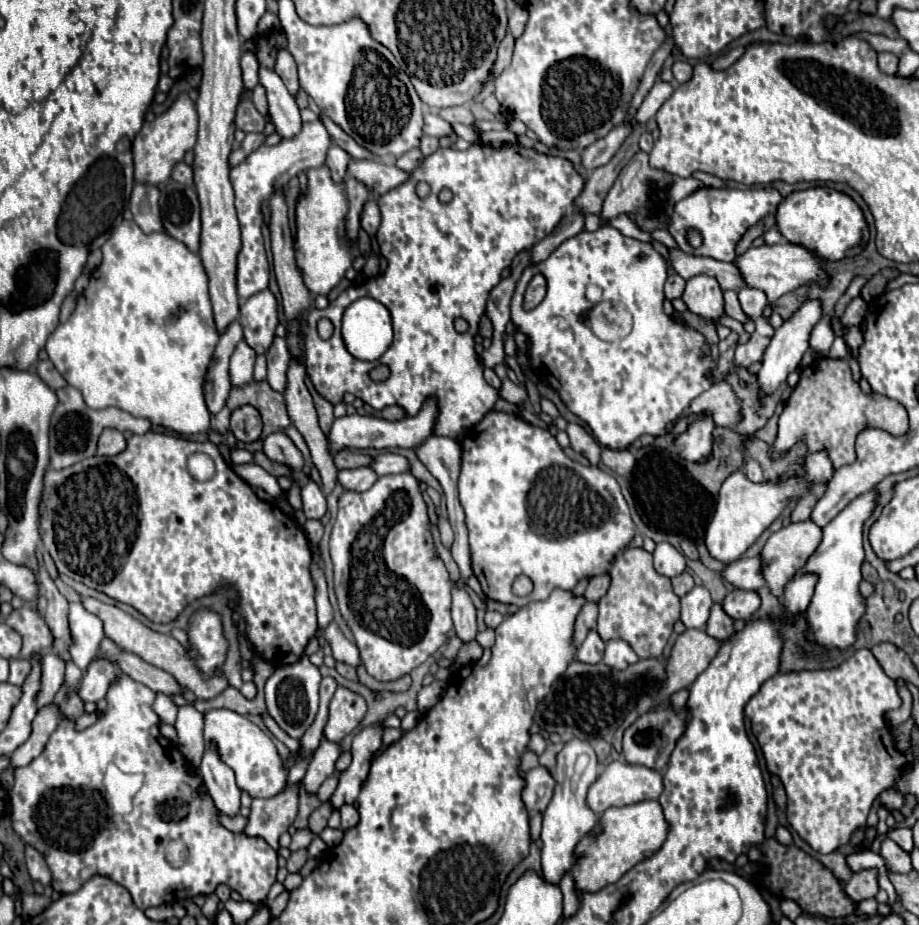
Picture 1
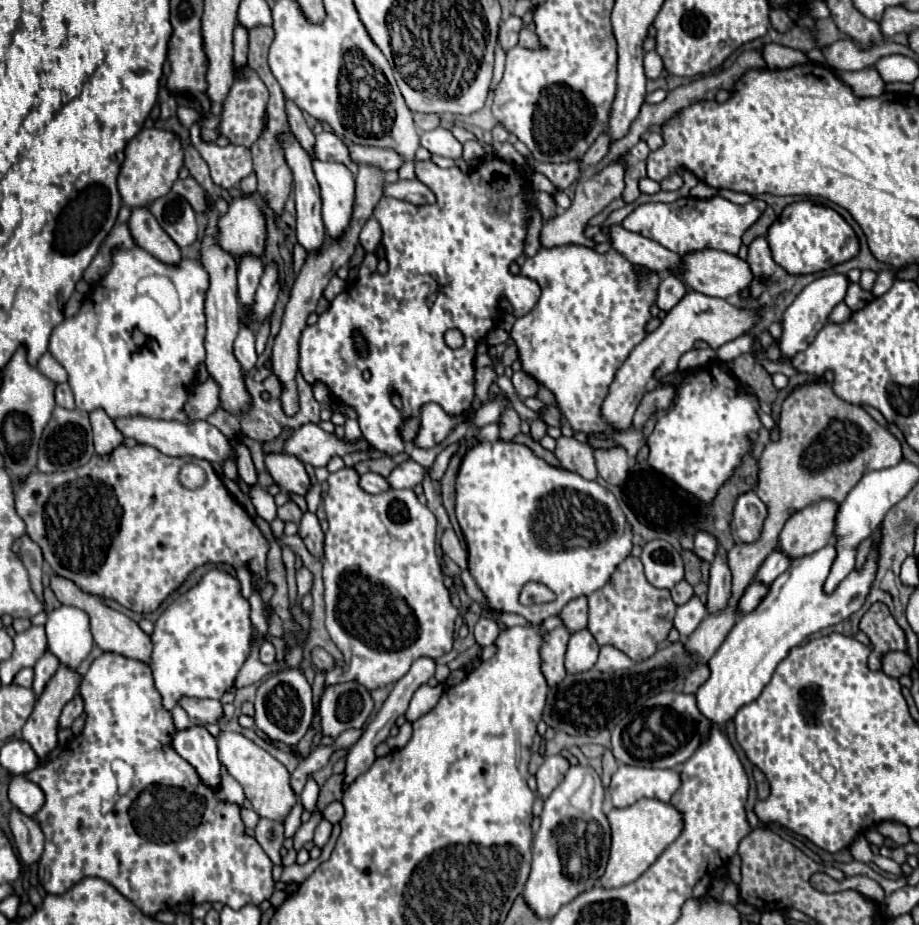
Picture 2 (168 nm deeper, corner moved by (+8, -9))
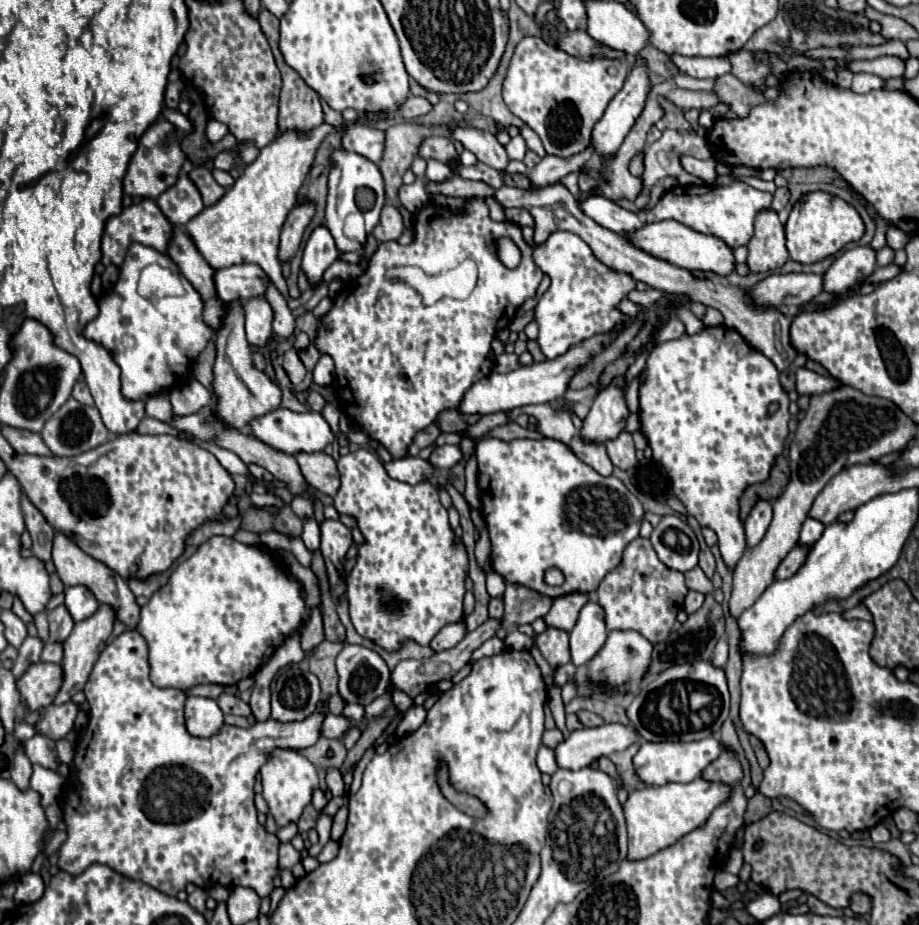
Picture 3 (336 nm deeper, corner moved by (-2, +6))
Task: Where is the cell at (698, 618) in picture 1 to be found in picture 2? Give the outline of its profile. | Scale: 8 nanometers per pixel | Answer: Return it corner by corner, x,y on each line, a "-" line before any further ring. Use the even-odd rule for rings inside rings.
693,596
689,602
677,606
675,628
681,634
681,638
687,638
701,624
701,620
705,616
707,616
707,610
705,610
703,602
699,600
699,596

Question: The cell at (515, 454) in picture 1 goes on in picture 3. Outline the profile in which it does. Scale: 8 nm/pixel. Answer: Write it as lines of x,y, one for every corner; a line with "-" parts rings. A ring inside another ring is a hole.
483,439
479,441
477,445
477,461
479,461
479,491
481,491
481,501
483,501
483,519
487,523
487,529
491,533
491,543
493,543
493,551
491,551
491,563
493,563
493,569
507,581
507,583
519,583
519,585
525,585
529,589
535,589
543,595
549,595
549,597
561,597
561,595
567,595
571,591
595,591
599,587
599,583
603,581
603,577
615,569
621,561
621,555
623,555
623,549
639,537
639,527
641,527
641,521
643,521
643,505
639,503
639,499
623,485
623,481
619,481
617,477
603,477
599,475
595,469
591,469
589,465
585,465
583,461
579,461
575,457
575,453
571,453
571,449
561,443
561,441
555,441
555,439
515,439
515,441
499,441
499,439
-
547,569
559,569
563,575
565,575
565,583
559,585
559,587
551,587
543,581
543,573

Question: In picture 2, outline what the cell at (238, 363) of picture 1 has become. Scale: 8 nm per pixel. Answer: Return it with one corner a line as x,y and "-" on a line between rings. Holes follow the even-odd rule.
241,328
239,330
239,336
235,340
235,346
233,346
233,352
235,352
235,358
237,362
241,364
241,370
243,374
247,374
255,362
257,362
257,354
255,354
255,334
251,328

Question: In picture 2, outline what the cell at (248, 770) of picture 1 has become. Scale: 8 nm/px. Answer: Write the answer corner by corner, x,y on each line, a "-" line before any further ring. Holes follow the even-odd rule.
221,730
217,736
217,748
219,748
219,762
243,786
247,800
253,804
253,810
261,818
285,820
285,816
297,802
297,796
289,786
287,768
279,760
275,760
269,752
265,752
261,746
257,746
253,740
245,738
239,732

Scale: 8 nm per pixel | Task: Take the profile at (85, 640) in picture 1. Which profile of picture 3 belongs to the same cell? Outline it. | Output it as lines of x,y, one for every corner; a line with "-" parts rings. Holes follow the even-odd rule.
75,585
75,587
65,589
65,605
67,605
73,621
83,621
97,611
99,601
85,585

